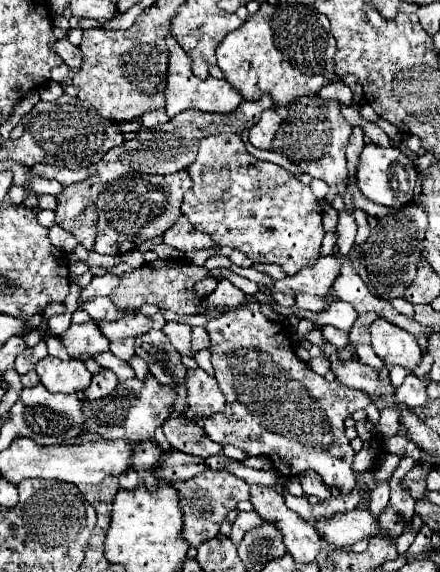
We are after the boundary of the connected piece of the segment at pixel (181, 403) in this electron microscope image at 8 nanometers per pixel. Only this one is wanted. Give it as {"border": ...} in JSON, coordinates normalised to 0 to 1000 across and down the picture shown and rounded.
{"border":[[[343,575],[339,582],[325,582],[307,596],[307,617],[334,635],[343,656],[370,670],[375,677],[398,680],[398,701],[393,715],[416,726],[425,719],[425,642],[411,635],[407,617],[384,607],[384,593],[370,579]]]}

